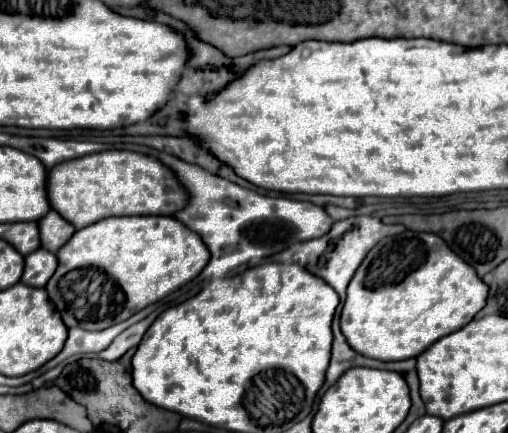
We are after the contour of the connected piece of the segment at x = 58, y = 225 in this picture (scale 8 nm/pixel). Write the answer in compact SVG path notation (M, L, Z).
M49 211L45 217L39 219L39 239L41 239L41 249L47 249L55 253L69 237L75 233L75 227L67 223L57 211Z

